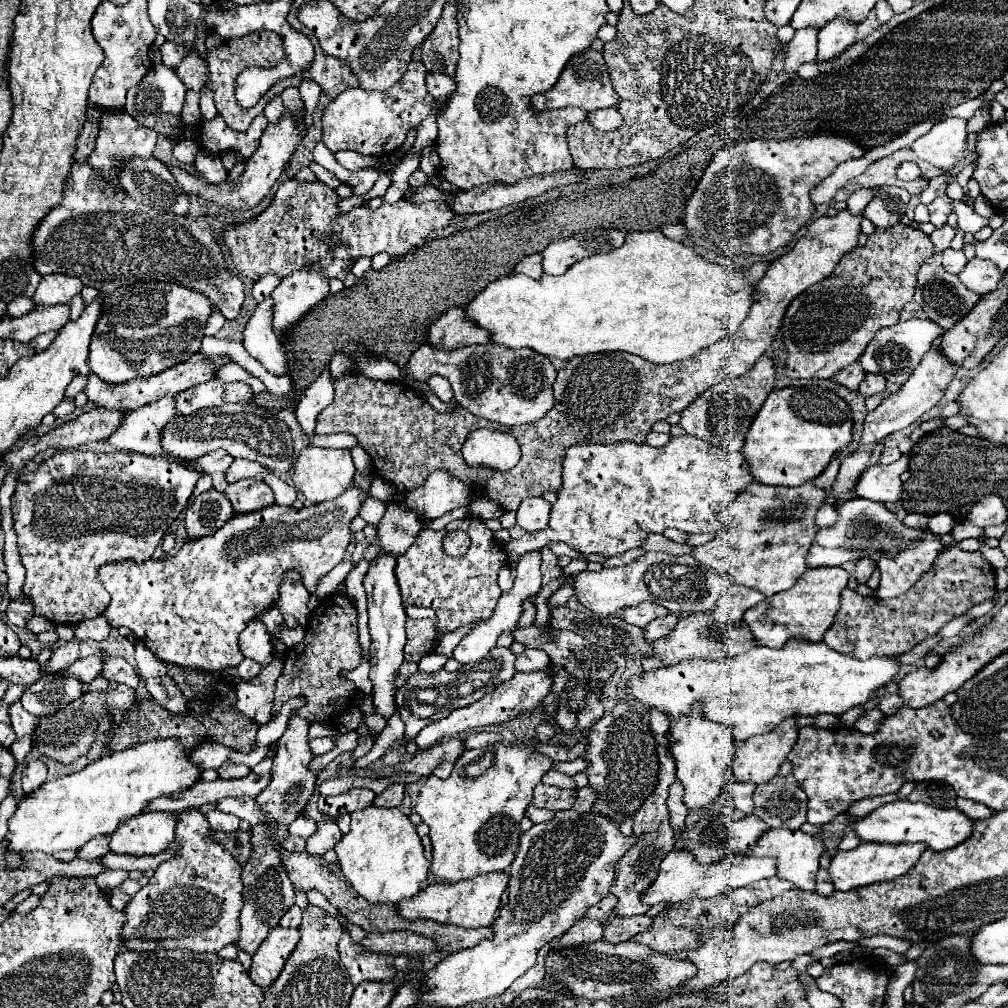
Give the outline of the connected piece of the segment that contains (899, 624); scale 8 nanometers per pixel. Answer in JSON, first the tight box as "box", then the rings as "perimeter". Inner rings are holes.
{"box":[823,547,995,661],"perimeter":[[[947,547],[939,553],[935,559],[935,565],[921,575],[921,581],[917,581],[907,593],[893,597],[893,599],[877,599],[877,597],[863,597],[857,591],[845,587],[841,593],[841,609],[835,615],[833,625],[827,629],[823,641],[833,647],[841,649],[843,653],[855,653],[861,661],[869,659],[877,653],[881,655],[901,655],[913,649],[917,643],[927,639],[929,635],[935,635],[945,623],[949,623],[955,617],[965,615],[971,607],[991,599],[995,595],[995,569],[991,563],[979,553],[979,551],[961,551],[957,547]]]}

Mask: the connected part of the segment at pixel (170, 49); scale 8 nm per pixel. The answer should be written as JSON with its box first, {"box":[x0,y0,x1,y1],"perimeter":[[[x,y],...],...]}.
{"box":[161,41,187,69],"perimeter":[[[165,41],[161,47],[161,55],[163,55],[163,65],[169,69],[175,69],[187,53],[185,53],[185,49],[181,49],[181,45],[173,45],[173,43]]]}

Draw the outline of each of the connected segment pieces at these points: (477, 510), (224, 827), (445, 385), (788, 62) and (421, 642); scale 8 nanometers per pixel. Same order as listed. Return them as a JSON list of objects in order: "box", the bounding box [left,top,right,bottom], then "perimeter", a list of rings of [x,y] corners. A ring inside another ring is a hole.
[{"box":[469,497,501,519],"perimeter":[[[485,497],[473,499],[469,507],[471,507],[471,515],[481,517],[481,519],[497,519],[497,513],[501,513],[501,507]]]},{"box":[207,811,239,833],"perimeter":[[[209,811],[207,813],[207,819],[209,819],[209,825],[213,831],[223,831],[223,833],[231,833],[235,829],[239,829],[239,817],[235,815],[229,815],[229,813],[223,813],[223,811]]]},{"box":[427,375,453,403],"perimeter":[[[433,375],[427,383],[429,383],[429,387],[433,389],[433,393],[435,393],[441,401],[445,401],[445,403],[453,401],[453,391],[451,391],[451,385],[449,385],[449,381],[447,381],[445,377]]]},{"box":[785,29,819,75],"perimeter":[[[799,29],[795,31],[795,37],[789,41],[787,57],[785,57],[785,71],[795,75],[799,65],[805,61],[813,61],[817,57],[817,35],[819,29]]]},{"box":[404,619,435,663],"perimeter":[[[413,619],[406,621],[407,642],[404,648],[404,660],[419,663],[419,659],[433,651],[435,645],[435,627],[429,619]]]}]

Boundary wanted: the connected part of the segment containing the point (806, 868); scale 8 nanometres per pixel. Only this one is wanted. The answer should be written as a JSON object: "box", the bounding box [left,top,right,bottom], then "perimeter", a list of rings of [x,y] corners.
{"box":[753,829,821,891],"perimeter":[[[769,829],[765,837],[757,843],[753,849],[753,857],[771,857],[777,861],[777,877],[793,883],[801,891],[815,891],[815,875],[819,871],[819,859],[821,859],[821,841],[813,841],[811,835],[803,831],[791,831],[791,829]]]}

